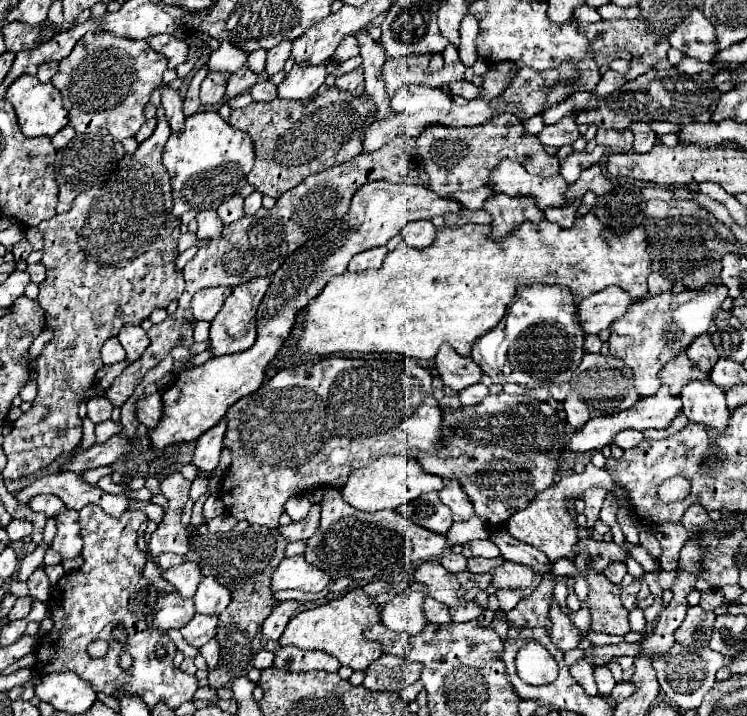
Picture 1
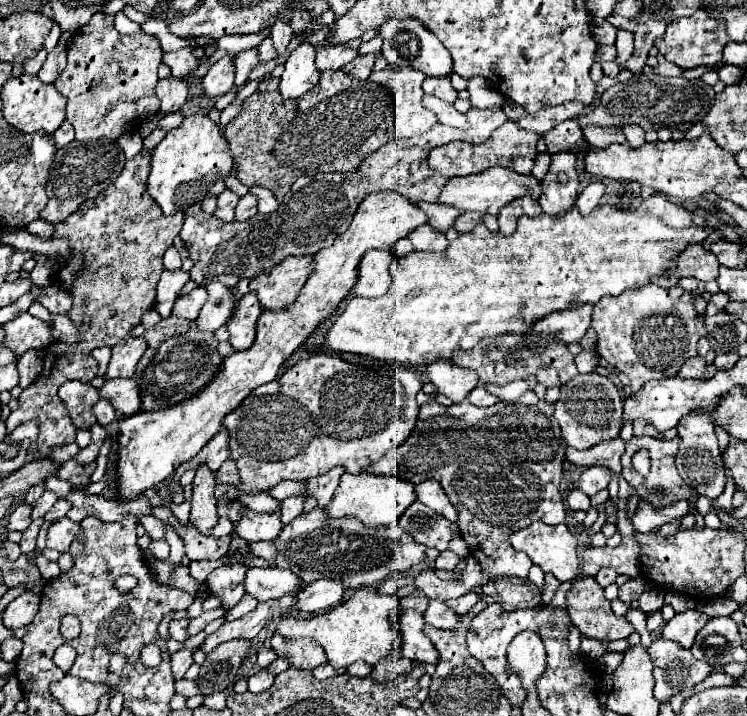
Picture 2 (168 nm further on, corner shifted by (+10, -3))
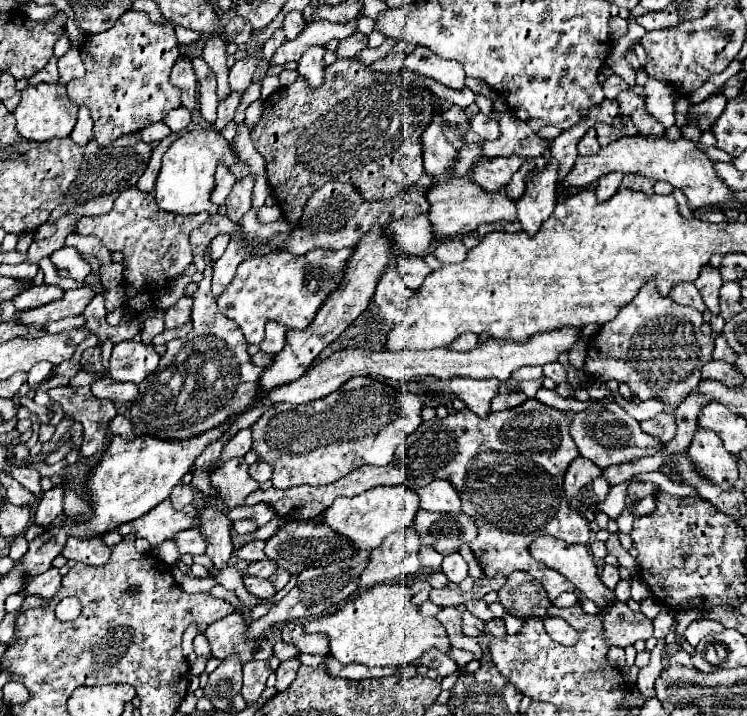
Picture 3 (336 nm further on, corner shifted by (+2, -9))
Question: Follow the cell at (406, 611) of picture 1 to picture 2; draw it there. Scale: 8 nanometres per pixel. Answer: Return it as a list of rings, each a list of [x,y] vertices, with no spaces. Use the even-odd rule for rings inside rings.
[[[401,608],[397,614],[397,622],[403,634],[403,656],[419,664],[437,664],[439,654],[433,642],[423,634],[425,628],[423,616],[415,610]]]

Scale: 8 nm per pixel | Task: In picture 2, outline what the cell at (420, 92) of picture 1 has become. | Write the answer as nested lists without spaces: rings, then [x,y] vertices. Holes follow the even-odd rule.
[[[425,96],[425,106],[429,106],[429,110],[433,110],[439,118],[441,124],[449,124],[449,126],[455,126],[455,128],[469,128],[469,122],[467,122],[467,116],[457,112],[453,104],[445,104],[443,100],[435,98],[435,96]]]

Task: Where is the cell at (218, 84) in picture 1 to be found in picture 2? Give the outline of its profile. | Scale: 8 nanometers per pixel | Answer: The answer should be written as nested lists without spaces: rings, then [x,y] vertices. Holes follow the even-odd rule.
[[[225,56],[217,60],[203,76],[203,90],[207,96],[223,96],[233,90],[233,58]]]

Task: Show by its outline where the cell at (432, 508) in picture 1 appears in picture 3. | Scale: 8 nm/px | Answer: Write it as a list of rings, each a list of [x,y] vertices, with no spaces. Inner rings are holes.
[[[419,510],[413,526],[421,536],[421,544],[433,546],[443,556],[457,552],[463,544],[469,544],[477,536],[477,526],[473,518],[465,516],[463,512],[437,514]]]

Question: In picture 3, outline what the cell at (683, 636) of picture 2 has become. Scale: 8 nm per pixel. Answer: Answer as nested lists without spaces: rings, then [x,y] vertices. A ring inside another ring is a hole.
[[[703,618],[703,620],[691,622],[691,626],[689,626],[687,632],[685,632],[685,638],[687,638],[687,642],[689,642],[691,646],[697,646],[701,638],[711,636],[711,634],[717,634],[717,632],[721,632],[721,630],[723,630],[723,626],[721,626],[719,622]]]

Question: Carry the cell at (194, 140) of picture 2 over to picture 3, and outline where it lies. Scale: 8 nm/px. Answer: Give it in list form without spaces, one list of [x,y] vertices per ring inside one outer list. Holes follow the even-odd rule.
[[[207,128],[185,132],[169,146],[169,150],[163,156],[163,166],[155,182],[155,200],[159,208],[181,216],[199,214],[203,210],[215,214],[217,206],[211,204],[209,194],[215,186],[215,170],[219,164],[231,168],[235,164],[235,152],[217,130]]]

